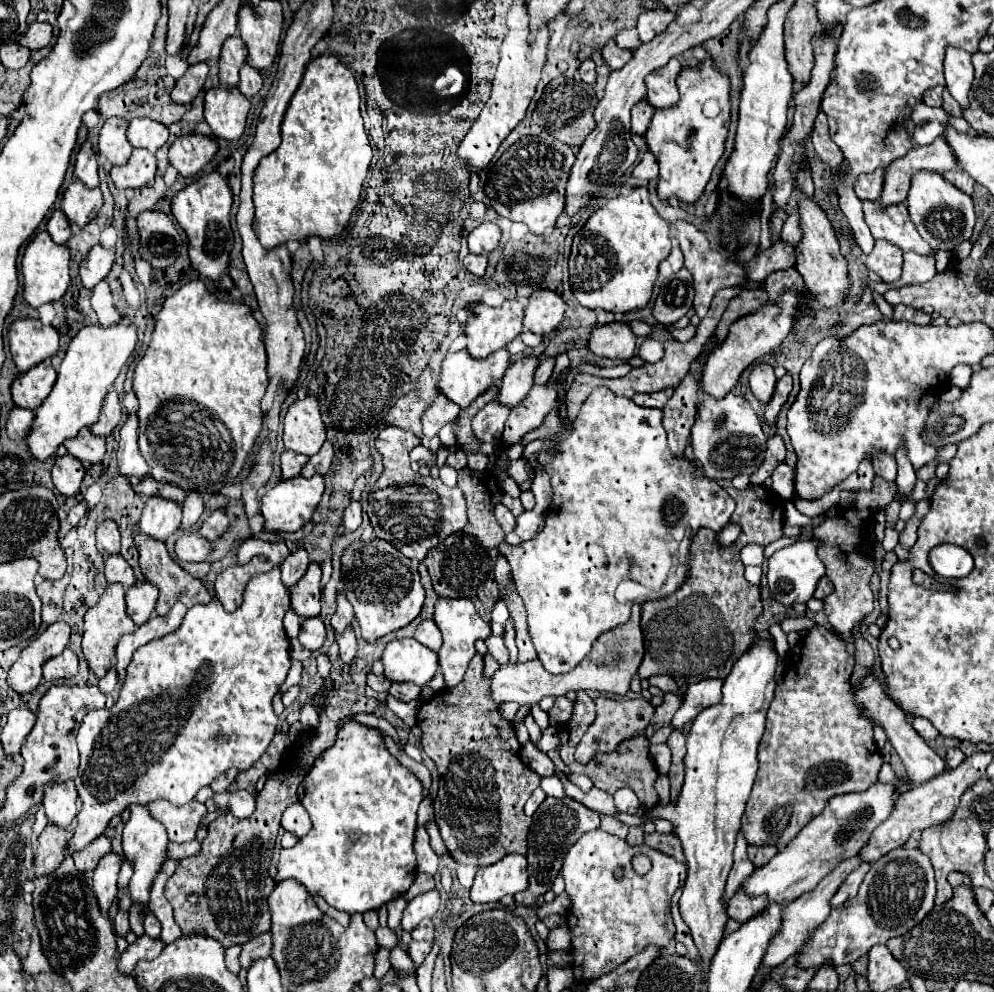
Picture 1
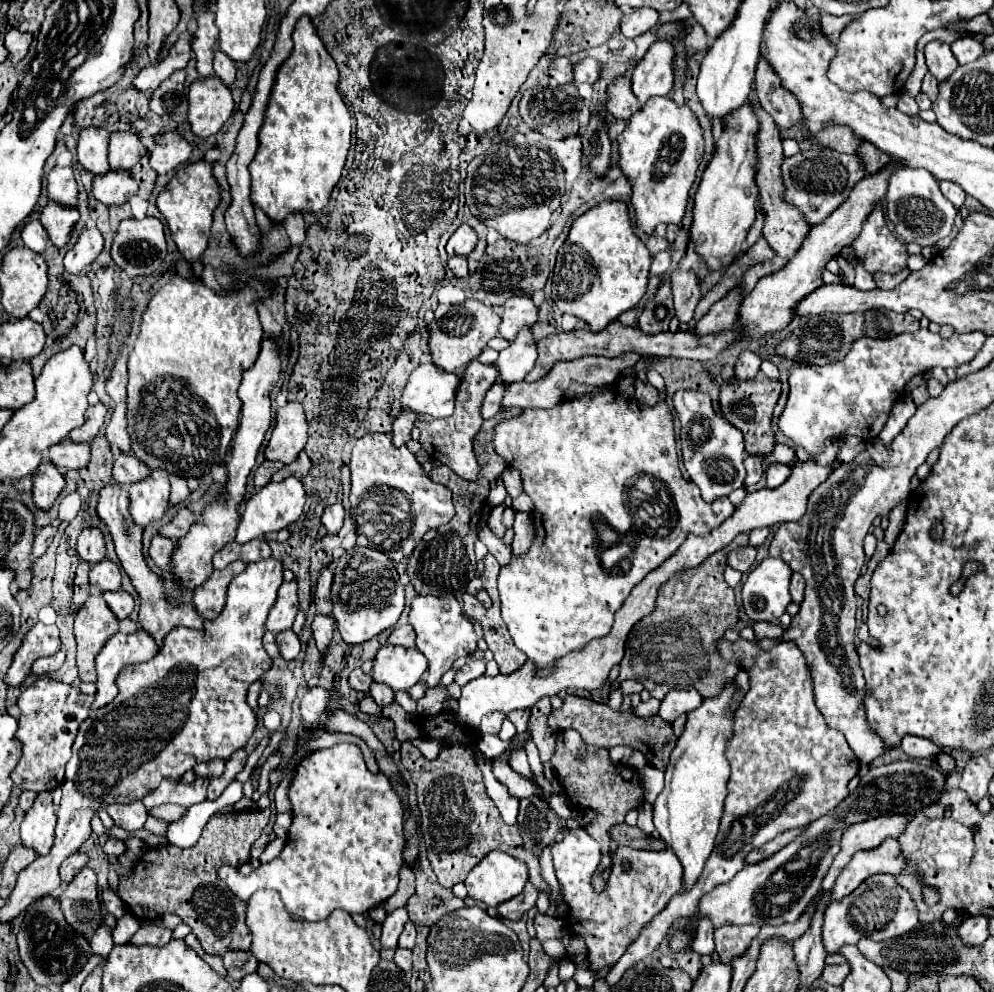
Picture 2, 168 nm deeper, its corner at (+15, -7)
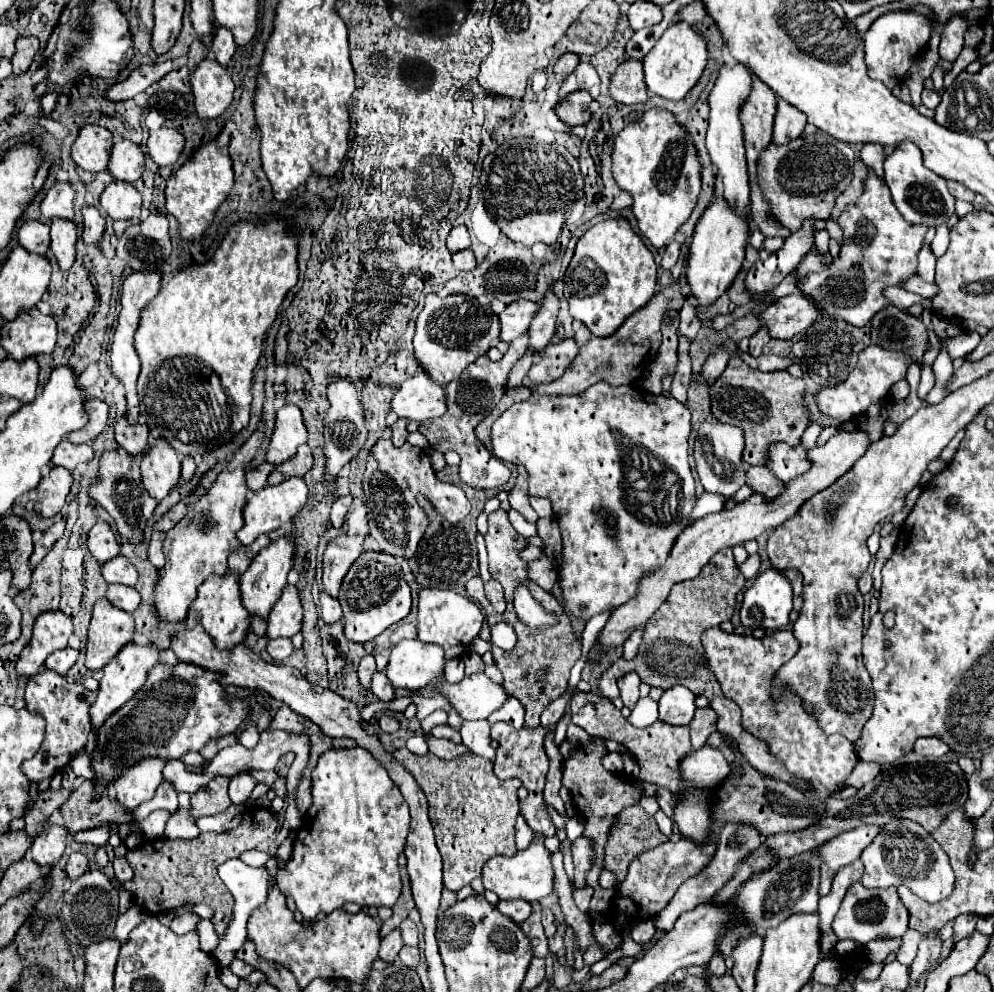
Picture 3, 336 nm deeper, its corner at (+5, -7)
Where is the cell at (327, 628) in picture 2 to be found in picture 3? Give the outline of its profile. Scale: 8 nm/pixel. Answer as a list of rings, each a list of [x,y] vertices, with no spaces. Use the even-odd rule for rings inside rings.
[[[320,592],[320,612],[322,612],[324,622],[336,622],[342,618],[342,608],[338,600],[326,592]]]

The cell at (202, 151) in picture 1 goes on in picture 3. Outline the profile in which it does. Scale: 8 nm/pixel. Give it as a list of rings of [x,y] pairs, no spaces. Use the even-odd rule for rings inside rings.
[[[172,128],[150,130],[150,138],[146,142],[146,150],[158,166],[174,164],[178,160],[182,146],[184,146],[184,136]]]

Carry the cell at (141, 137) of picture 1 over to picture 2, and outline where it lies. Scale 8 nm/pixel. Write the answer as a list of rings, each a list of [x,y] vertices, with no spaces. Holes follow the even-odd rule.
[[[112,132],[110,134],[110,146],[108,146],[108,160],[110,168],[124,168],[130,170],[144,154],[146,146],[140,142],[140,136],[136,132]]]

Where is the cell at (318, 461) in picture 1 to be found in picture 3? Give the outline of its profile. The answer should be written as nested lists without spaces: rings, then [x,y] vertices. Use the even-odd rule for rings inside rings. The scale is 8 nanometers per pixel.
[[[302,444],[302,446],[298,446],[294,458],[286,460],[284,464],[276,466],[276,468],[270,472],[268,484],[284,482],[284,480],[290,478],[290,476],[304,476],[310,468],[312,468],[312,452],[310,452],[310,448],[308,448],[306,444]]]

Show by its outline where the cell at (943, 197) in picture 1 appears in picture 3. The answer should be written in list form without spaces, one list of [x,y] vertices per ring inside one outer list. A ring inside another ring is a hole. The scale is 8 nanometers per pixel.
[[[900,142],[884,160],[884,184],[890,188],[892,202],[898,212],[914,224],[936,228],[946,224],[954,214],[954,196],[946,188],[946,180],[922,164],[922,152],[912,142]]]

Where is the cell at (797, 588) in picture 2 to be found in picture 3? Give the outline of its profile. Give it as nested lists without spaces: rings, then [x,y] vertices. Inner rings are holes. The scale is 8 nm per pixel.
[[[788,568],[788,570],[782,570],[784,574],[786,574],[786,578],[790,580],[790,584],[792,584],[792,592],[798,596],[798,594],[802,594],[802,574],[798,572],[798,570],[792,570],[792,568]]]

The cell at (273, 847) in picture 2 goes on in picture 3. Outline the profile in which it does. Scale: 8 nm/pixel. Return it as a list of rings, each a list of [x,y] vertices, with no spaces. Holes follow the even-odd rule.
[[[253,849],[246,851],[246,854],[242,854],[240,858],[242,858],[247,865],[259,868],[264,866],[264,864],[266,864],[270,858],[274,858],[274,856],[266,854],[266,852],[260,852],[260,850],[257,849]]]

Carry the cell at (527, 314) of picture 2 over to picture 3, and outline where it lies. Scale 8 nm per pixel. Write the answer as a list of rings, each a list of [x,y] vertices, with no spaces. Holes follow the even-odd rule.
[[[518,298],[510,302],[506,310],[498,316],[500,318],[500,340],[512,342],[514,338],[522,336],[528,330],[536,312],[538,312],[538,306],[530,300]]]

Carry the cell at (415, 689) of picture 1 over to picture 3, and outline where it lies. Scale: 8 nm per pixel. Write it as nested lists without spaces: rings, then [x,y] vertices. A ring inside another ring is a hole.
[[[374,672],[372,676],[372,682],[370,682],[370,688],[374,692],[374,696],[378,700],[384,700],[384,702],[390,702],[392,696],[394,696],[394,688],[390,684],[390,680],[386,678],[384,672]]]

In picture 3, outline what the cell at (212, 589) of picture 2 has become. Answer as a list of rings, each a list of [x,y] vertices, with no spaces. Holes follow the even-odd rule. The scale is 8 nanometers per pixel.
[[[226,574],[226,576],[210,576],[198,586],[198,594],[194,602],[188,608],[186,616],[186,626],[192,628],[196,624],[202,624],[216,648],[220,650],[230,650],[246,640],[248,628],[250,628],[250,614],[242,606],[240,598],[240,586],[238,586],[238,576],[236,574]]]

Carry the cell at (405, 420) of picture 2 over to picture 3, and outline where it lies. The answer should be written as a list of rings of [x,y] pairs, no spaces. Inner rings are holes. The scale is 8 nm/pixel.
[[[396,420],[390,428],[392,428],[392,444],[394,446],[402,446],[408,438],[408,430],[406,430],[408,420]]]

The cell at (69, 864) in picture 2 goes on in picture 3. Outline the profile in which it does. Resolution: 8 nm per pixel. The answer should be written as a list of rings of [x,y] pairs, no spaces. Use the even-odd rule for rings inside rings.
[[[72,852],[68,856],[68,862],[66,862],[66,874],[70,880],[76,880],[78,876],[82,876],[84,872],[88,870],[88,858],[86,854],[82,852]]]

